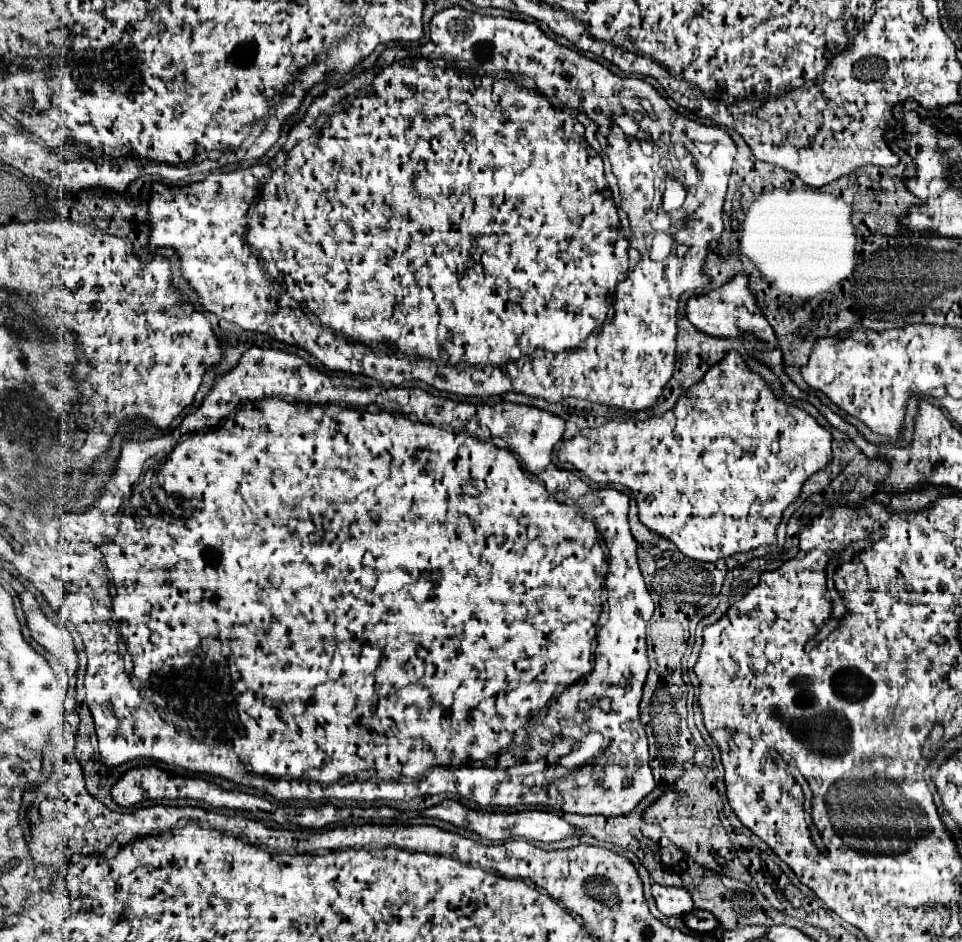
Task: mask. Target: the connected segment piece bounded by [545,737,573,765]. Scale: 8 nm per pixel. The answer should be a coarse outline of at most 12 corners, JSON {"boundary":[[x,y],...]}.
{"boundary":[[555,737],[545,764],[555,763],[572,750],[571,738]]}

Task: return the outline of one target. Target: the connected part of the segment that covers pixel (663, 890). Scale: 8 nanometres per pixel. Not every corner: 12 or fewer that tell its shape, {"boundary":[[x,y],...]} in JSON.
{"boundary":[[653,885],[657,909],[667,917],[683,917],[695,909],[681,887]]}

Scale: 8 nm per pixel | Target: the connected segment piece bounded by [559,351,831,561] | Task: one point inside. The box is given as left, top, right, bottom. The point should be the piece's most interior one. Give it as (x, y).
(714, 474)

